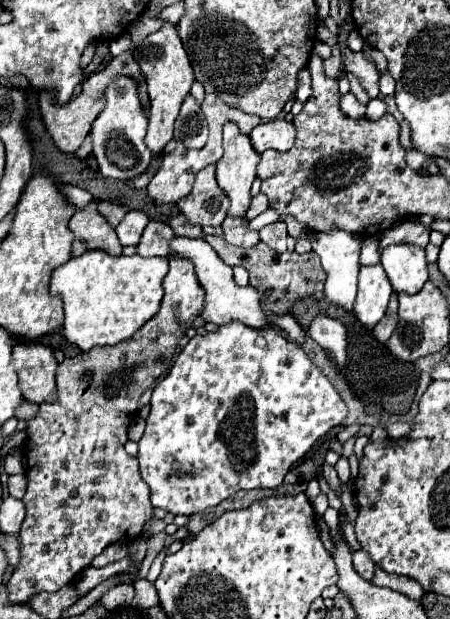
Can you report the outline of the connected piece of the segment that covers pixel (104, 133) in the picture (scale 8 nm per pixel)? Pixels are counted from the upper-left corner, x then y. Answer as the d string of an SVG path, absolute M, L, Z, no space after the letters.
M117 75L105 89L105 107L91 125L89 137L93 139L93 155L99 163L99 171L105 177L127 181L147 171L151 161L151 151L143 143L147 131L145 109L139 103L135 81L127 75Z

